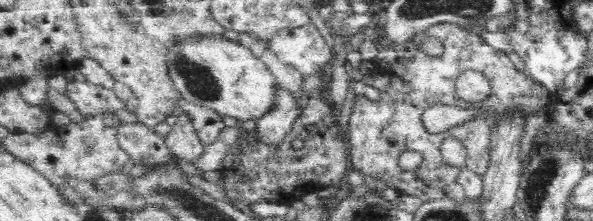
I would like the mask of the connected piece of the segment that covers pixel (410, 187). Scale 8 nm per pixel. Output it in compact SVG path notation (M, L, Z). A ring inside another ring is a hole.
M439 23L429 27L427 31L415 35L411 46L416 52L413 59L405 63L396 61L385 69L376 66L377 75L389 77L389 86L381 91L378 101L371 102L363 95L356 97L349 116L350 157L355 170L370 178L385 181L389 187L397 188L401 193L417 195L428 202L445 196L443 189L457 182L457 176L462 170L442 158L441 145L445 139L452 137L460 141L467 154L464 167L483 176L490 165L490 133L500 113L509 108L521 108L525 116L529 117L547 105L550 91L519 71L505 52L491 47L481 36L469 33L453 23ZM429 37L441 41L443 53L439 57L423 51L421 45ZM465 71L483 74L492 87L491 95L476 105L459 99L456 94L455 83ZM435 104L452 105L471 111L477 107L478 114L443 133L431 134L424 128L422 113ZM403 151L417 151L423 157L416 170L401 170L399 155Z

